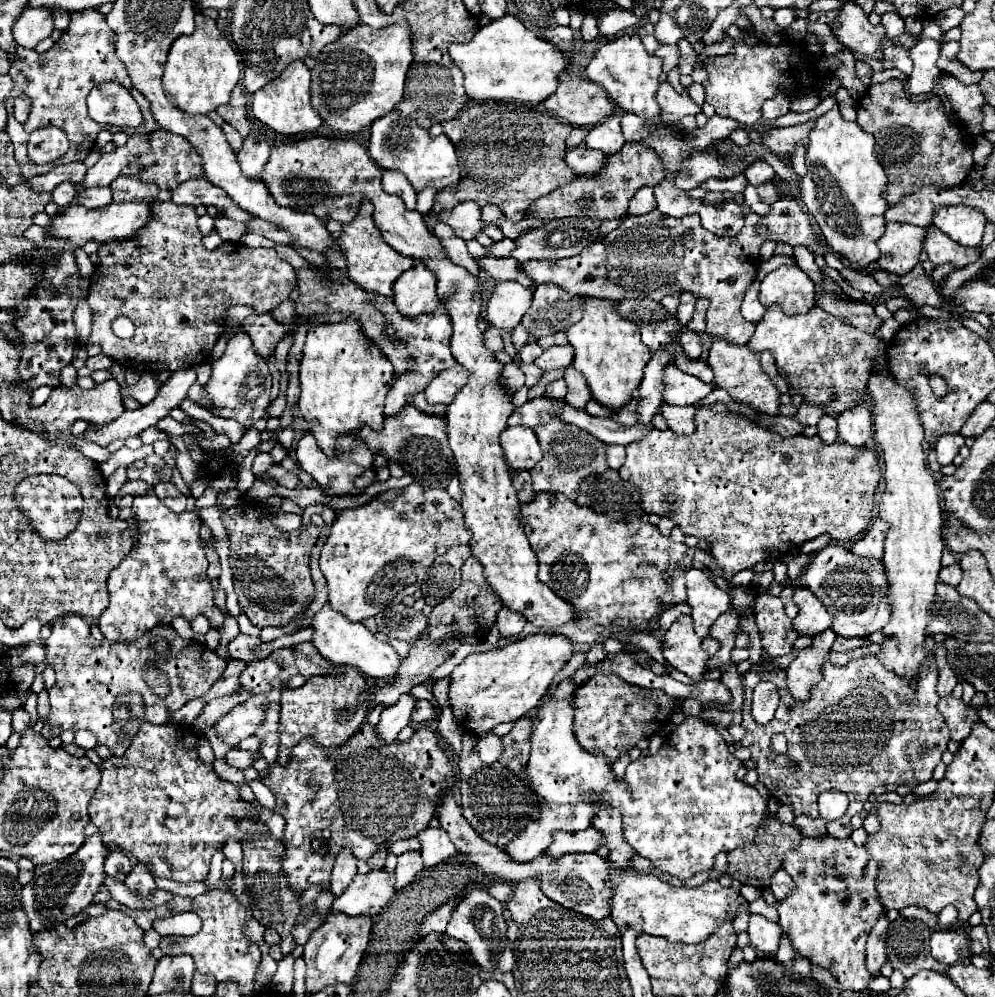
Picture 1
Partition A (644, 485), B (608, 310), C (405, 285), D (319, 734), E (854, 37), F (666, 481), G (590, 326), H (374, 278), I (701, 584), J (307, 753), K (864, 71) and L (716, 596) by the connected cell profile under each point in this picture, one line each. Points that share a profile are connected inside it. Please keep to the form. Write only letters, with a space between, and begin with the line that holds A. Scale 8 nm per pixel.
A F
B G
C
D
E
H
I L
J
K

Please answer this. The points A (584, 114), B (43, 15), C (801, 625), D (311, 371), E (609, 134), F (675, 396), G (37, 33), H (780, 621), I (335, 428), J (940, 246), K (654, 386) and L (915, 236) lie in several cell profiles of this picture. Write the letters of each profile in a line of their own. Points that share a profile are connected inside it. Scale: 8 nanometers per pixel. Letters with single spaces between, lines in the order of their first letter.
A
B G
C
D I
E
F
H
J
K
L

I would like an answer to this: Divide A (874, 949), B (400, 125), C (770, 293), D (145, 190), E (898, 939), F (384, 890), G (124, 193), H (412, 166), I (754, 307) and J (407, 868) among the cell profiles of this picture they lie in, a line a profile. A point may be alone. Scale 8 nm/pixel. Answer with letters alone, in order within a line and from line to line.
A
B H
C
D G
E
F
I
J

